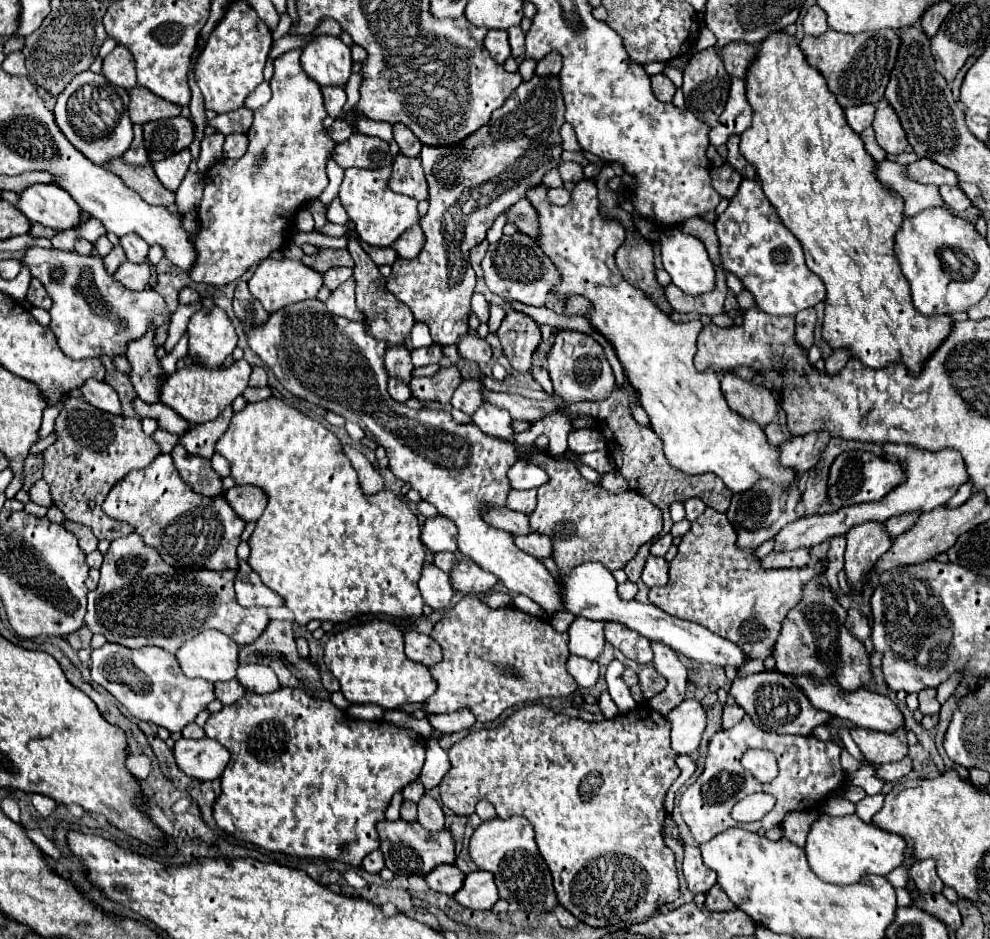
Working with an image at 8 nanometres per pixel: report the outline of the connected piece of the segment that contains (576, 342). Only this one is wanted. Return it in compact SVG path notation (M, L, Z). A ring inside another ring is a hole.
M559 331L555 335L553 347L547 353L547 371L551 375L555 395L565 403L603 401L615 389L615 377L603 353L603 347L591 335L579 331Z

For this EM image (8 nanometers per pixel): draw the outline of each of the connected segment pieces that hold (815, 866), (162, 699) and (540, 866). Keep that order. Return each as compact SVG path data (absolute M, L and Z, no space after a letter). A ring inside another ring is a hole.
M857 815L819 817L807 837L805 845L811 869L825 881L837 885L857 883L863 875L887 875L905 859L905 839L861 821Z
M105 643L91 653L91 677L95 683L105 687L135 719L155 723L171 733L181 731L187 723L195 721L195 717L215 699L213 683L205 679L191 681L185 677L177 657L161 647L127 649L117 643ZM175 685L183 689L183 699L179 703L169 699L169 689Z
M513 815L509 819L485 821L473 833L469 853L471 853L473 863L479 869L491 871L497 877L497 887L499 887L501 899L513 901L525 911L531 911L531 909L553 911L553 907L557 905L551 873L535 845L533 825L525 817Z

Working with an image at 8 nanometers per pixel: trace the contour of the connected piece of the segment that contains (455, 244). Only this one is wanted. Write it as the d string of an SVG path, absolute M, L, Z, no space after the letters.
M533 75L529 81L523 81L519 85L519 89L505 101L505 105L497 111L493 111L491 115L491 121L481 127L477 133L473 133L473 137L467 137L461 145L449 145L449 147L423 147L421 151L421 161L423 161L423 169L425 169L425 179L429 183L429 211L427 215L421 219L421 227L423 227L423 233L425 233L425 247L421 249L419 257L415 259L397 259L393 263L393 271L391 275L387 277L387 283L385 287L405 305L409 305L409 309L413 311L415 315L415 321L421 321L425 323L429 329L431 329L431 337L435 343L457 343L459 337L467 335L469 331L469 325L467 325L467 317L469 317L469 311L471 311L471 295L473 295L473 289L475 289L475 271L469 263L469 249L479 245L483 239L485 239L485 233L487 229L493 225L493 221L505 213L513 203L517 203L519 199L525 197L525 189L529 189L529 185L539 185L543 175L549 171L549 169L555 169L559 167L561 163L561 153L563 153L563 147L561 147L561 135L559 135L559 129L561 125L565 123L565 103L563 103L563 95L561 95L561 83L559 83L559 77L539 77L539 75Z

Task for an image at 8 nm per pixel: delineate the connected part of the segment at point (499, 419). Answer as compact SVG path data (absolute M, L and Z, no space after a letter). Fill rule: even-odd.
M483 403L471 419L477 427L483 429L483 433L493 435L493 437L503 439L503 441L509 441L509 443L515 443L513 417L509 415L509 411L499 409L491 403Z

